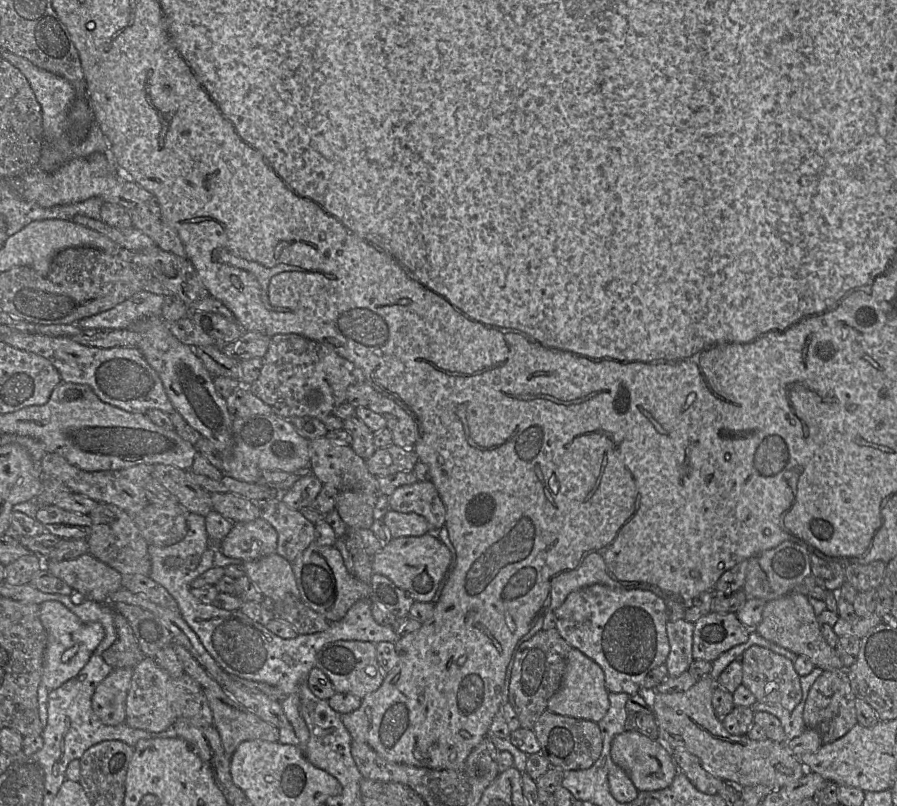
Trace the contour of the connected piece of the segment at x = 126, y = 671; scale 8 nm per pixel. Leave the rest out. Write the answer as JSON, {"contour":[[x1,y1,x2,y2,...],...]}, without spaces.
{"contour":[[134,667,113,669,92,696,92,709,103,724,125,723,125,705]]}

